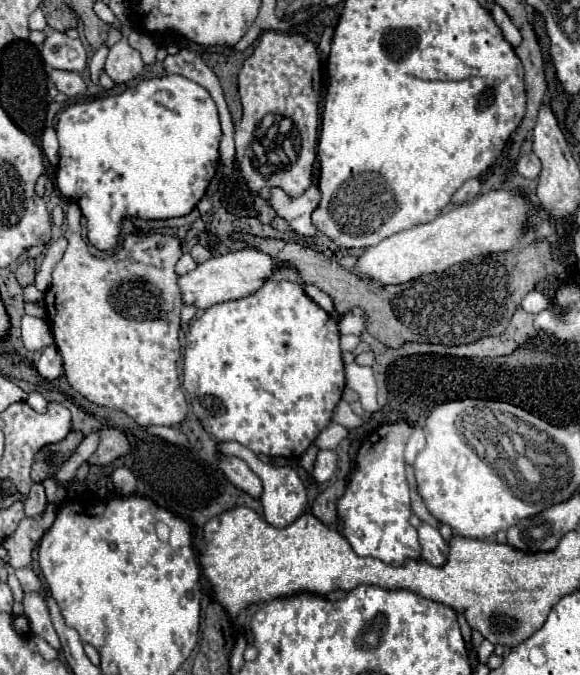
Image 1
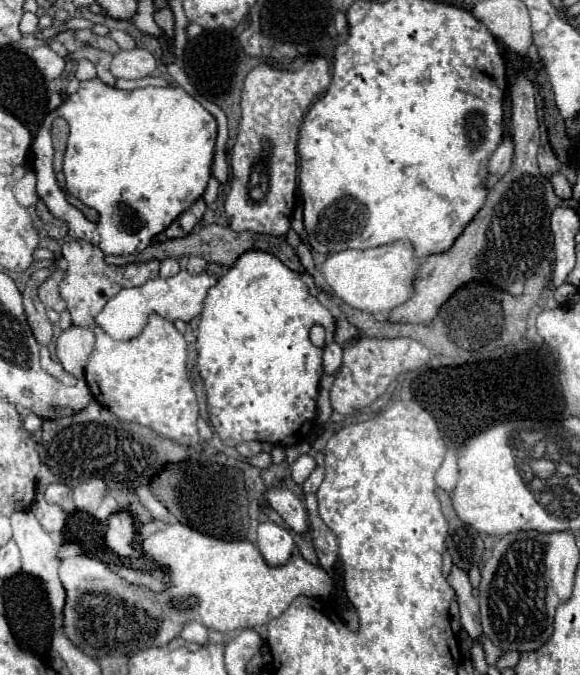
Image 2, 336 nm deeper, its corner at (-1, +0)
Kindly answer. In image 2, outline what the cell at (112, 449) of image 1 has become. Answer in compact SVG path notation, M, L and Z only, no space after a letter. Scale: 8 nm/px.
M89 479L87 483L73 489L73 499L75 499L77 509L87 511L91 515L101 505L103 495L105 495L105 481L103 479Z

